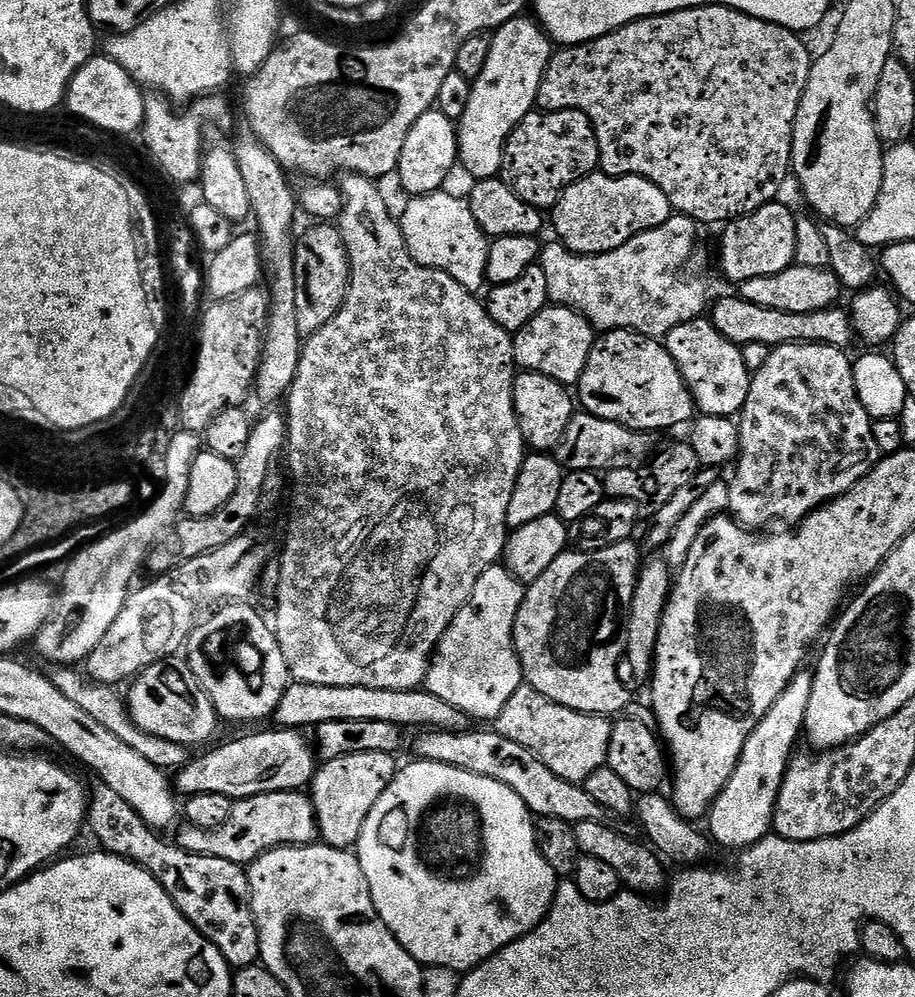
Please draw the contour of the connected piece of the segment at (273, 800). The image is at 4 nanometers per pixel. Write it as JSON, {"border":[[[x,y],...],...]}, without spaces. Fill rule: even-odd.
{"border":[[[303,791],[258,794],[233,803],[230,818],[218,830],[202,830],[185,823],[184,829],[174,836],[175,843],[199,856],[226,858],[241,866],[250,866],[259,856],[275,848],[294,848],[317,843],[320,828],[316,824],[316,811],[311,795]]]}

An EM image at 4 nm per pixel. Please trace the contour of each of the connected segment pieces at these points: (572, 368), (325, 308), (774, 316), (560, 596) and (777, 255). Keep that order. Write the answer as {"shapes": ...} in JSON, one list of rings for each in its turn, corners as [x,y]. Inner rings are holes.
{"shapes":[[[[549,306],[543,308],[522,330],[512,336],[512,349],[517,365],[523,371],[546,374],[565,386],[579,385],[582,370],[590,358],[590,350],[595,346],[598,333],[586,317],[574,308]]],[[[316,222],[311,225],[304,233],[299,233],[296,245],[296,317],[298,318],[298,330],[301,337],[307,338],[312,336],[318,330],[322,330],[322,326],[326,326],[326,322],[330,322],[330,318],[334,318],[338,314],[338,310],[342,310],[344,299],[348,293],[348,279],[350,278],[350,266],[348,265],[348,251],[344,245],[344,239],[340,233],[339,227],[332,222]]],[[[732,294],[711,305],[710,319],[718,334],[741,346],[750,342],[762,342],[770,349],[783,344],[833,344],[835,348],[847,349],[848,343],[854,340],[852,317],[845,309],[843,312],[840,306],[810,314],[790,314],[786,310],[770,310],[766,306],[758,306],[754,302],[743,300],[739,294]]],[[[635,539],[601,552],[566,550],[550,570],[527,585],[512,641],[526,684],[552,703],[590,716],[615,717],[632,696],[620,681],[630,606],[642,559]]],[[[773,202],[762,206],[757,212],[750,212],[733,220],[723,229],[724,237],[720,240],[720,268],[728,280],[733,280],[736,286],[745,284],[750,278],[766,278],[770,274],[778,274],[782,270],[793,267],[796,261],[796,217],[795,211],[791,212],[781,202]]]]}

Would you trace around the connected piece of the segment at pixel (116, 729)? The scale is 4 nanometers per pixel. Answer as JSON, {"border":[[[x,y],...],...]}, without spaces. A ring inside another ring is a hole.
{"border":[[[72,666],[55,667],[50,675],[58,690],[65,694],[70,702],[77,703],[82,710],[86,711],[86,714],[93,715],[106,730],[112,731],[126,746],[131,746],[137,750],[138,754],[141,754],[142,758],[146,758],[148,762],[152,762],[166,772],[178,770],[188,763],[190,750],[187,745],[148,735],[133,723],[128,713],[127,703],[123,695],[117,693],[119,691],[115,687],[91,681],[83,671]]]}

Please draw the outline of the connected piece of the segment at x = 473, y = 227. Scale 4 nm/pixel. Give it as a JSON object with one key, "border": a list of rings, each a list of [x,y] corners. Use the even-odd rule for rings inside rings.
{"border":[[[441,190],[425,196],[413,196],[407,202],[409,203],[408,209],[402,214],[399,213],[398,219],[404,241],[412,257],[422,266],[450,274],[450,278],[454,278],[467,292],[479,293],[479,288],[485,287],[488,279],[488,245],[490,240],[478,226],[477,220],[474,219],[467,199],[460,197],[459,200],[458,197],[451,196],[448,190]]]}

